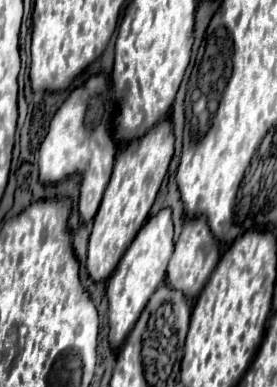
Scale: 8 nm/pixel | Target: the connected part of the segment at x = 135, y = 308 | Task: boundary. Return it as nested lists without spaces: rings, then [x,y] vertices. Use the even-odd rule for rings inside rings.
[[[162,209],[158,215],[150,217],[146,225],[138,231],[136,239],[124,253],[122,261],[118,263],[116,271],[108,279],[106,285],[106,297],[108,297],[108,341],[114,351],[122,347],[128,333],[134,329],[140,313],[144,311],[148,299],[152,293],[164,283],[166,279],[166,267],[170,261],[170,255],[174,251],[174,227],[172,227],[172,211]]]

